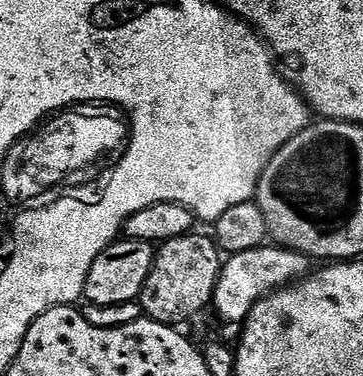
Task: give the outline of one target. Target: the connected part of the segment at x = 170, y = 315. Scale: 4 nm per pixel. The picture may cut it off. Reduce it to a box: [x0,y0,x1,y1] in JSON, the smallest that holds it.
[139,234,223,325]

